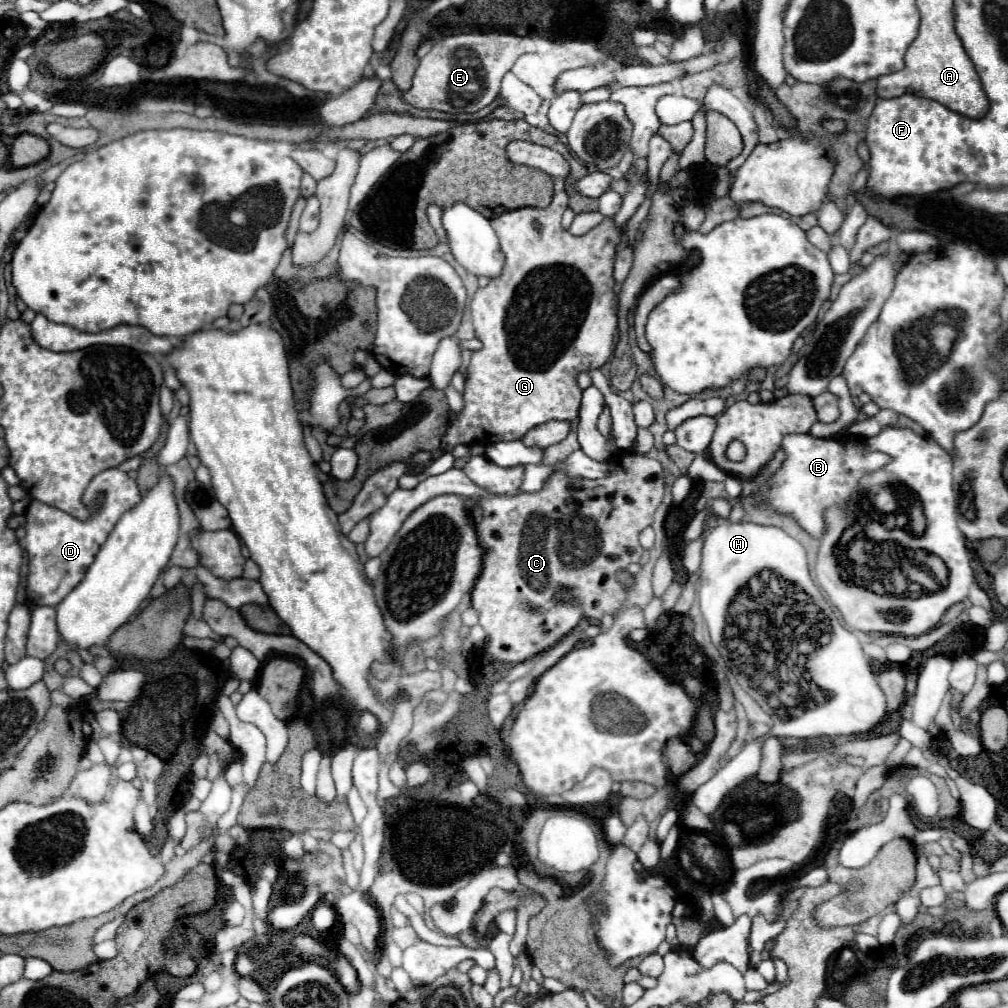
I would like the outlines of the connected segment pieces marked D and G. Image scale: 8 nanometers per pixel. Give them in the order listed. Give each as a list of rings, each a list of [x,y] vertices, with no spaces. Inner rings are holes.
[[[111,468],[101,474],[97,474],[91,484],[83,492],[83,504],[91,504],[99,492],[105,492],[105,502],[101,508],[89,518],[87,522],[77,520],[75,516],[51,508],[49,504],[33,500],[29,504],[27,512],[27,536],[21,540],[21,548],[29,552],[29,576],[27,576],[27,600],[35,606],[57,606],[85,576],[87,568],[93,564],[95,554],[107,540],[111,528],[119,522],[119,518],[133,508],[139,500],[139,488],[133,478],[129,478],[125,472]]]
[[[523,140],[509,142],[505,154],[513,164],[523,164],[549,174],[553,178],[555,194],[553,202],[547,208],[519,208],[491,220],[491,226],[499,236],[499,244],[507,260],[503,274],[499,278],[493,278],[485,288],[479,288],[471,302],[475,334],[483,342],[483,348],[473,352],[471,364],[467,368],[463,394],[465,408],[449,422],[449,430],[441,444],[445,452],[451,452],[457,444],[491,444],[497,438],[517,440],[537,424],[549,420],[575,420],[579,416],[583,392],[577,386],[577,374],[591,368],[601,368],[613,352],[619,312],[613,278],[613,262],[619,234],[613,220],[605,218],[585,236],[571,236],[567,230],[561,228],[561,214],[569,204],[569,196],[565,192],[565,178],[569,176],[571,168],[567,160],[551,148]],[[533,220],[541,222],[541,232],[533,228]]]

